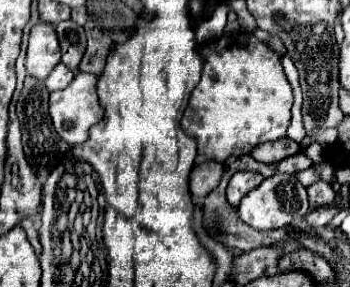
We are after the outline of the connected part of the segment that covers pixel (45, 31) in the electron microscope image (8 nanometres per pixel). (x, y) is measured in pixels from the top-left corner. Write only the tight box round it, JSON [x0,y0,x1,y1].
[27,23,59,81]

